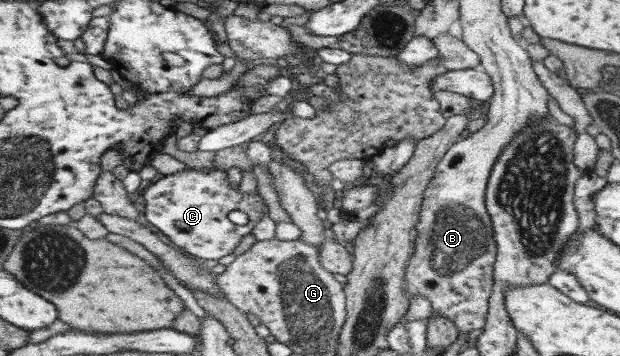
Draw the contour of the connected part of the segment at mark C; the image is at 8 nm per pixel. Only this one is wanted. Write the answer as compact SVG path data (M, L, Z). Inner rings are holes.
M215 166L200 170L187 168L164 176L150 185L143 196L146 220L188 256L204 260L219 260L223 256L233 255L243 236L251 234L257 222L261 222L261 218L269 212L269 206L265 204L265 198L261 194L243 193L239 185L233 188L225 171ZM235 209L247 214L247 224L237 225L229 220L229 212Z

